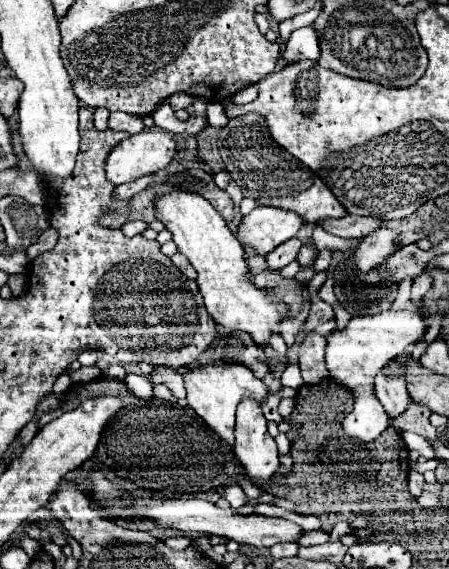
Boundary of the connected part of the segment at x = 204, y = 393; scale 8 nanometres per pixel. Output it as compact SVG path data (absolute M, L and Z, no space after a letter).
M208 365L208 367L200 367L200 369L192 369L184 375L184 383L186 383L186 399L188 405L196 411L196 415L200 419L204 419L204 423L214 429L214 433L220 439L226 439L226 443L234 445L234 413L236 413L236 405L242 399L254 399L258 403L262 403L270 389L268 385L258 379L252 377L252 371L246 369L244 365Z

